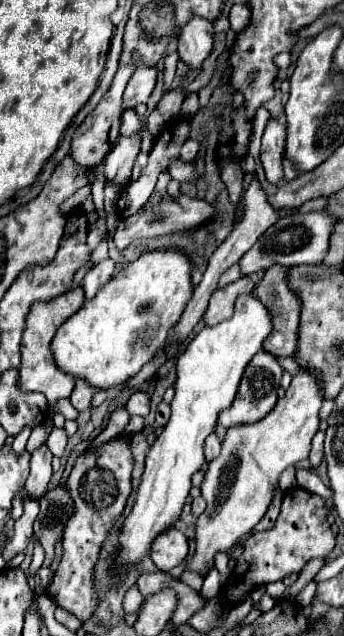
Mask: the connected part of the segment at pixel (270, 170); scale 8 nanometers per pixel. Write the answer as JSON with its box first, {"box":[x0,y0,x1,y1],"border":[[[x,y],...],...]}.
{"box":[259,119,287,185],"border":[[[269,119],[263,139],[261,139],[261,153],[259,153],[259,165],[265,173],[265,179],[271,185],[281,185],[283,181],[283,151],[285,151],[285,137],[287,127],[285,123],[277,119]]]}

